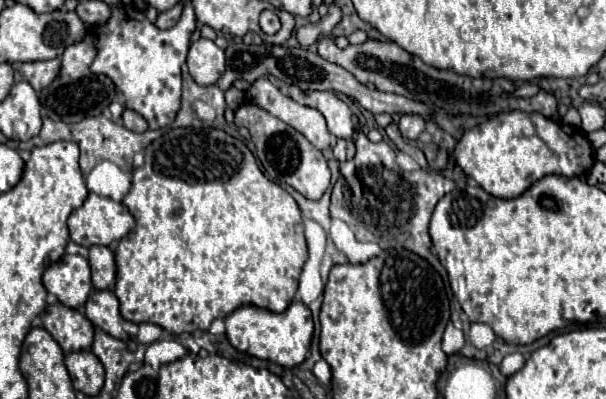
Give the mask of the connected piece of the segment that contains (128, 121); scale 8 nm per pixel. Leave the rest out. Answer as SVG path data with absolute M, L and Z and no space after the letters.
M125 110L123 112L123 126L133 130L133 132L145 132L149 128L147 122L139 114L135 114L133 110Z

